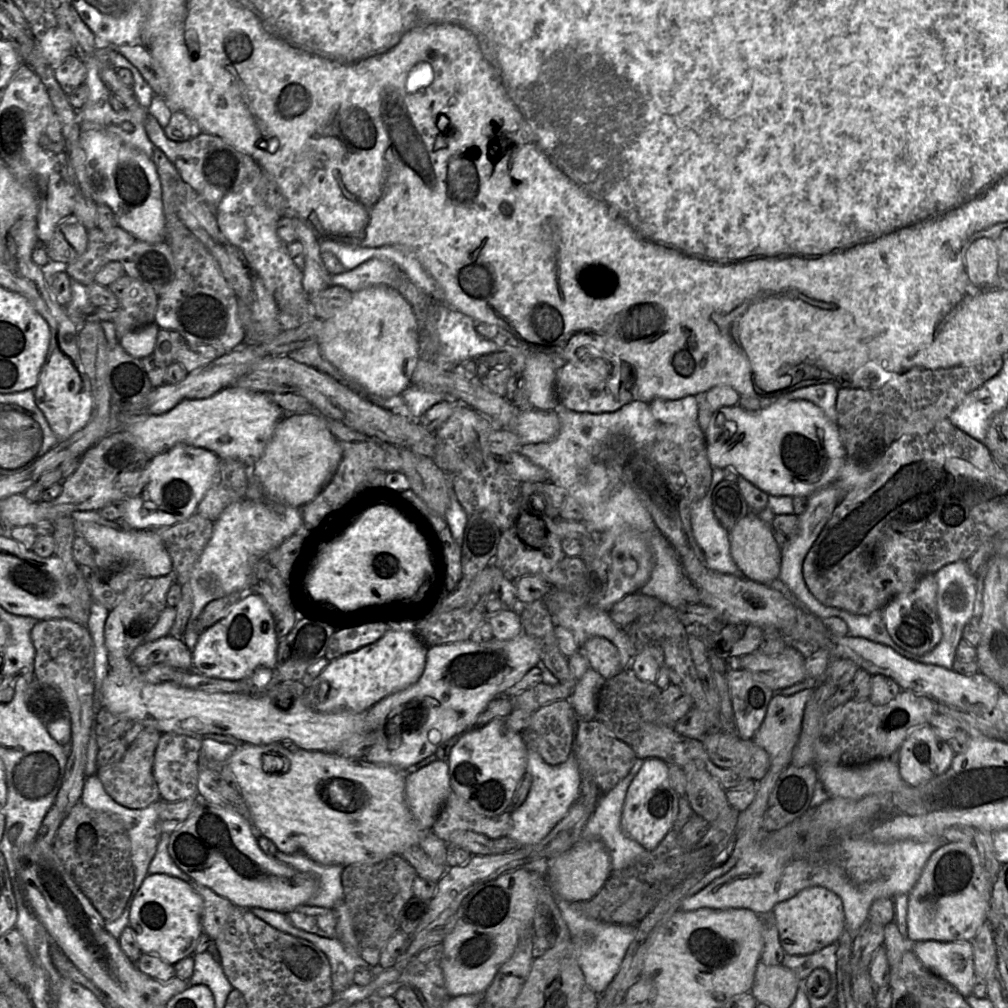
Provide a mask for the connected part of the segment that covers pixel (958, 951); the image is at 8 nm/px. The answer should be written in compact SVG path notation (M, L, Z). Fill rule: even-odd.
M972 942L913 944L912 952L925 967L954 986L965 998L973 994L976 972Z

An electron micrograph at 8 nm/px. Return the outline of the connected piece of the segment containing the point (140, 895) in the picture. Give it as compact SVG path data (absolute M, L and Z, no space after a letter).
M148 874L138 890L129 915L129 926L145 954L154 954L174 965L195 954L202 928L203 902L187 882L167 874Z

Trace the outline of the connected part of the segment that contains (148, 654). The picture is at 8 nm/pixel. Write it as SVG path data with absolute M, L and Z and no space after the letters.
M167 636L143 642L134 649L129 660L139 669L167 664L178 670L194 670L192 651L184 644L182 637Z

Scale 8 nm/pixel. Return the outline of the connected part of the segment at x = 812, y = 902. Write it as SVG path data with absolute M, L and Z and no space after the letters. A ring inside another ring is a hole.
M810 887L802 890L794 897L778 903L772 912L775 915L780 944L786 955L804 956L813 954L823 948L836 944L845 931L845 914L841 898L823 887Z

